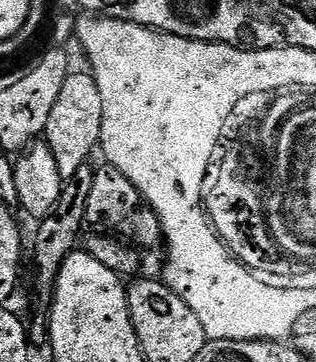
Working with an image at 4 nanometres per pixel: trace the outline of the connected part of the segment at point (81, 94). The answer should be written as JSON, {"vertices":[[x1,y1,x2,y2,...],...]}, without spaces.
{"vertices":[[71,71,64,79,64,87,60,87,60,95,52,107,52,115,48,115,48,123,44,134,45,144,49,145,52,155,56,155,56,167,60,167,63,179,76,175,80,167,84,167,96,153,102,139,102,120,104,119,104,103,100,103,100,87,96,87,96,79,89,71]]}

